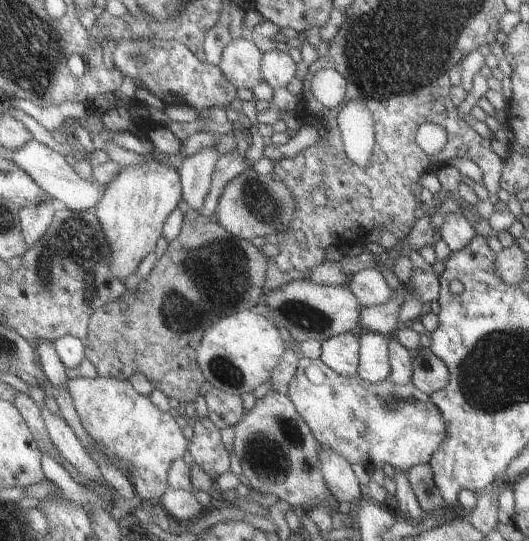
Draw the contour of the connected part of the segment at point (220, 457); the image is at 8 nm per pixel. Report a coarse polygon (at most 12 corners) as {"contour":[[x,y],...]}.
{"contour":[[197,420],[188,450],[213,480],[230,470],[220,429]]}

